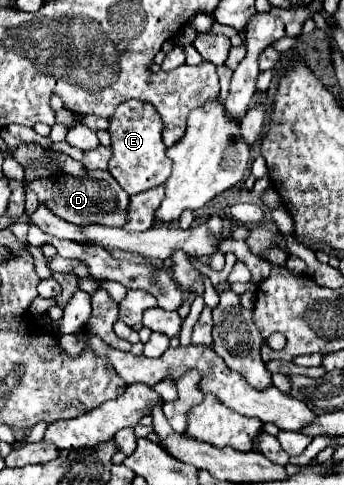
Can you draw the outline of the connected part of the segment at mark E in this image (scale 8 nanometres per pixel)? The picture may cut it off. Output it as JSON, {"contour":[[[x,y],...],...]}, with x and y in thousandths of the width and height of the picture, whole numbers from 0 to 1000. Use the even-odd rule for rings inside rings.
{"contour":[[[369,206],[340,227],[334,239],[317,252],[317,276],[323,276],[323,305],[328,326],[317,330],[317,355],[323,363],[363,388],[363,396],[404,400],[416,392],[451,388],[480,379],[480,371],[497,359],[497,330],[485,326],[485,301],[474,297],[474,252],[456,227],[439,214],[422,214],[410,206]]]}

